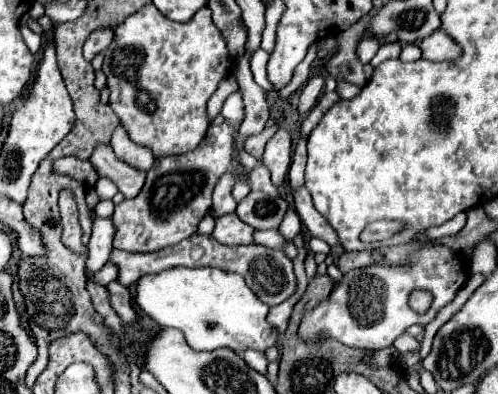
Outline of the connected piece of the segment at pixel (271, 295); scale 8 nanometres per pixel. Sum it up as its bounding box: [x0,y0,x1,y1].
[111,234,297,306]

